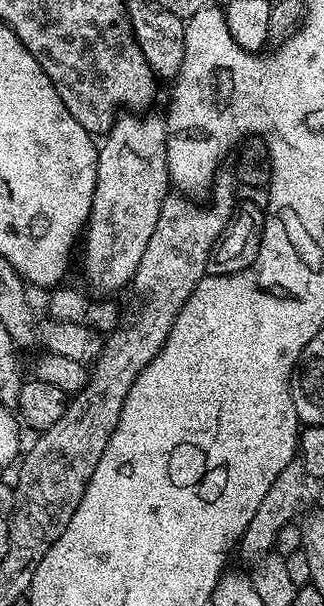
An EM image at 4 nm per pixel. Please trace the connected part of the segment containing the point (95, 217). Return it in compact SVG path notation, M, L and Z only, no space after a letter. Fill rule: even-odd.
M126 111L121 115L114 118L114 125L109 131L104 134L101 138L100 144L98 145L98 162L96 163L96 191L92 195L92 207L90 208L90 220L84 230L84 245L86 241L86 259L83 261L82 265L86 268L86 277L90 280L90 285L95 289L96 292L102 293L98 295L114 295L112 293L116 292L117 289L122 289L131 284L133 282L134 276L136 275L136 267L140 267L140 259L144 256L144 250L148 248L148 239L152 239L152 231L156 231L156 219L160 219L160 207L164 203L164 199L166 198L167 193L171 192L172 182L170 180L170 172L168 171L168 151L166 150L166 122L163 120L161 116L158 117L144 117L148 115L139 115L134 111Z

